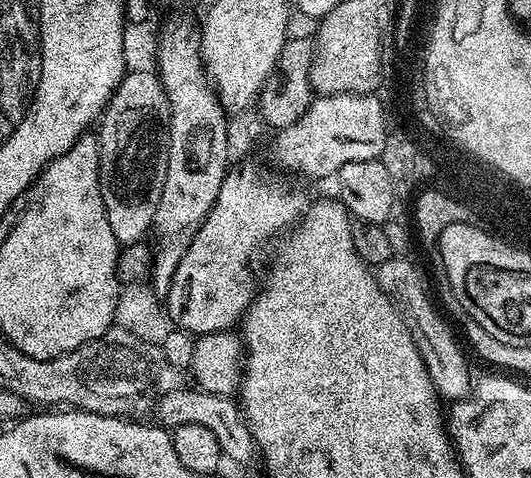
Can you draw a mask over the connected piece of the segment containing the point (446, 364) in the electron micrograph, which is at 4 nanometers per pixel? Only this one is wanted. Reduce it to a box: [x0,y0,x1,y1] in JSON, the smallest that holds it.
[376,254,472,402]

